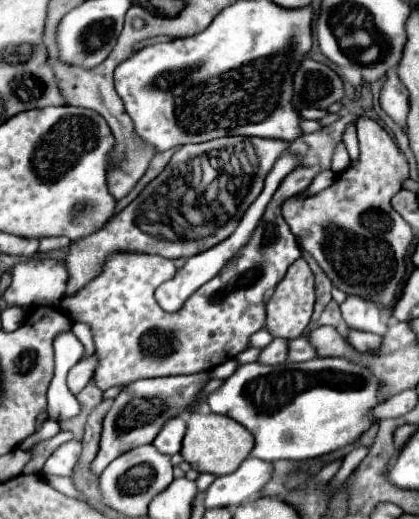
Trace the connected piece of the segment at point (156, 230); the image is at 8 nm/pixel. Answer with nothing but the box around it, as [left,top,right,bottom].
[65,135,289,295]

